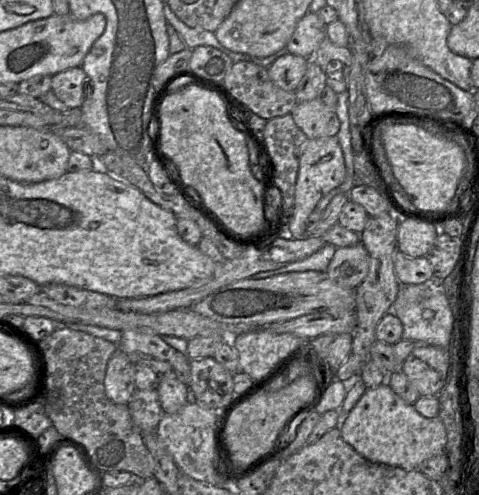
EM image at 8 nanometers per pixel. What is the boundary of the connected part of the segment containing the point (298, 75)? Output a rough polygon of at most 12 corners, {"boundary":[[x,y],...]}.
{"boundary":[[287,53],[267,72],[285,91],[294,91],[309,58]]}

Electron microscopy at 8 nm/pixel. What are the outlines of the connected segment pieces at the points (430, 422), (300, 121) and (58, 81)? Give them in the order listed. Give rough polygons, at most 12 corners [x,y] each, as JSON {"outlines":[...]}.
{"outlines":[[[387,383],[369,388],[341,436],[367,461],[418,470],[445,452],[426,418]],[[319,97],[290,115],[308,139],[336,136],[335,108]],[[81,66],[52,76],[51,90],[70,109],[85,99]]]}

